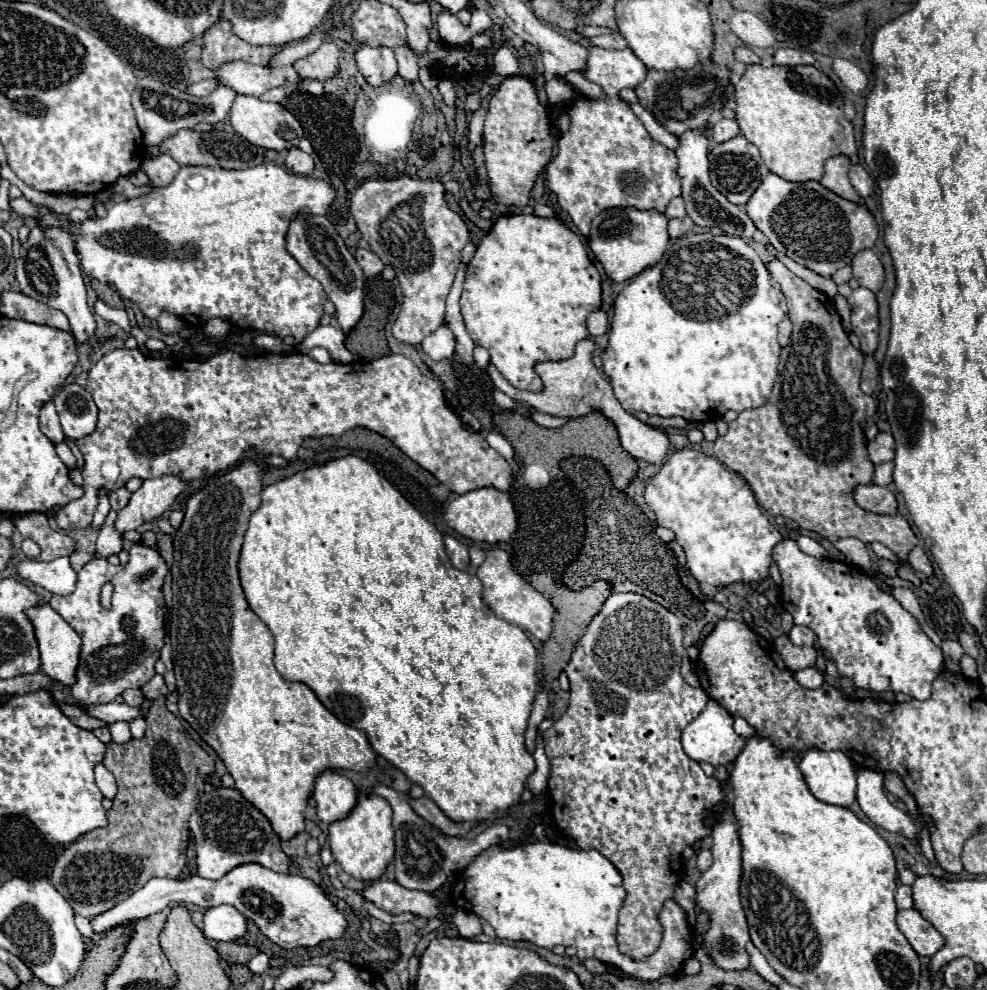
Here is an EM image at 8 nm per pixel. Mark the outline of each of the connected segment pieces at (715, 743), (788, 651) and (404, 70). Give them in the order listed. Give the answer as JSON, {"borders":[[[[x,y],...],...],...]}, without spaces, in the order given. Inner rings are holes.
{"borders":[[[[710,700],[706,704],[706,708],[700,712],[700,716],[696,720],[692,720],[684,732],[682,732],[682,746],[684,752],[696,760],[696,762],[708,762],[712,766],[728,766],[736,760],[736,756],[740,754],[742,746],[746,744],[746,738],[738,736],[732,728],[734,718],[714,700]]],[[[778,636],[774,640],[774,648],[784,658],[788,668],[792,668],[792,672],[798,672],[798,670],[804,670],[804,668],[816,664],[816,656],[818,656],[816,650],[808,648],[808,646],[796,646],[796,644],[792,644],[792,640],[788,636]]],[[[406,46],[404,48],[396,48],[394,54],[396,54],[396,60],[398,60],[400,76],[404,78],[404,82],[414,84],[418,80],[418,70],[420,70],[418,64],[416,64],[416,56]]]]}

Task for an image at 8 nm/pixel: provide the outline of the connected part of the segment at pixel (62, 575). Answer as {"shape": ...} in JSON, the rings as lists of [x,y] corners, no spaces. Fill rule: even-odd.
{"shape":[[[60,556],[52,562],[24,560],[16,564],[16,572],[22,580],[28,580],[52,594],[70,594],[76,586],[76,572],[70,568],[70,558]]]}

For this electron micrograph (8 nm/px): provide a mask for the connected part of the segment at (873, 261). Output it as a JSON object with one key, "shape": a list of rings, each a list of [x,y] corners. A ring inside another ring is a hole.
{"shape":[[[872,250],[858,252],[852,260],[852,274],[860,282],[860,286],[878,292],[884,284],[884,268],[878,256]]]}

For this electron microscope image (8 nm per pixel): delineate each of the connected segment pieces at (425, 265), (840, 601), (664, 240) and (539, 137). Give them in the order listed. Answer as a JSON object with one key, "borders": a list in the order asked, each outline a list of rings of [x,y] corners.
{"borders":[[[[408,176],[396,180],[366,180],[350,198],[350,212],[360,228],[364,240],[370,244],[370,250],[384,260],[386,266],[392,266],[404,294],[404,302],[396,322],[392,324],[392,334],[398,342],[408,346],[418,346],[426,336],[444,326],[446,314],[446,296],[454,282],[454,274],[462,260],[462,248],[466,246],[470,234],[464,220],[452,212],[444,200],[444,186],[434,180],[414,180]]],[[[786,538],[772,550],[772,558],[780,568],[782,586],[780,602],[794,618],[794,624],[808,626],[816,632],[818,644],[826,650],[826,656],[834,658],[840,676],[852,680],[864,690],[892,690],[904,692],[916,700],[928,700],[932,694],[932,682],[942,672],[942,650],[926,636],[920,622],[904,610],[888,592],[880,590],[878,584],[852,564],[836,562],[830,558],[814,558],[804,554],[796,540]]],[[[612,208],[604,210],[592,220],[592,232],[588,246],[594,252],[596,260],[604,266],[604,272],[614,282],[626,282],[636,274],[652,268],[660,256],[668,250],[668,232],[666,218],[658,212],[640,212],[634,208]]],[[[508,76],[498,92],[490,100],[488,116],[484,122],[484,156],[486,156],[486,170],[488,170],[488,188],[490,188],[490,202],[504,204],[504,206],[528,206],[530,190],[536,178],[544,172],[544,168],[552,162],[554,154],[554,136],[550,134],[552,122],[548,116],[548,108],[538,100],[536,86],[524,76]]]]}

